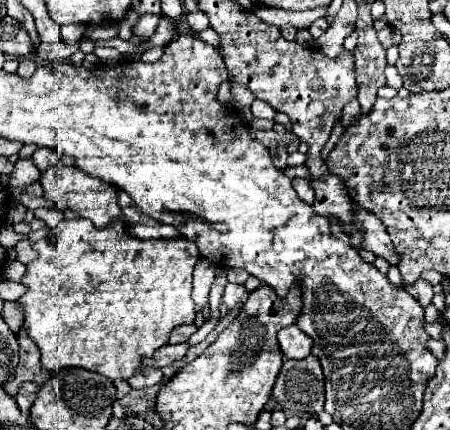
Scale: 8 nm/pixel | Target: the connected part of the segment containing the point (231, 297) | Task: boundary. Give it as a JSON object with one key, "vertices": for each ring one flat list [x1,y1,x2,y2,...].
{"vertices":[[227,284,225,286,225,294,223,294,223,300,225,300,225,304,227,304,227,308,231,310,231,308,235,308,235,306,239,306,241,302,243,302,243,298,245,298,245,286,241,286,241,284]]}

